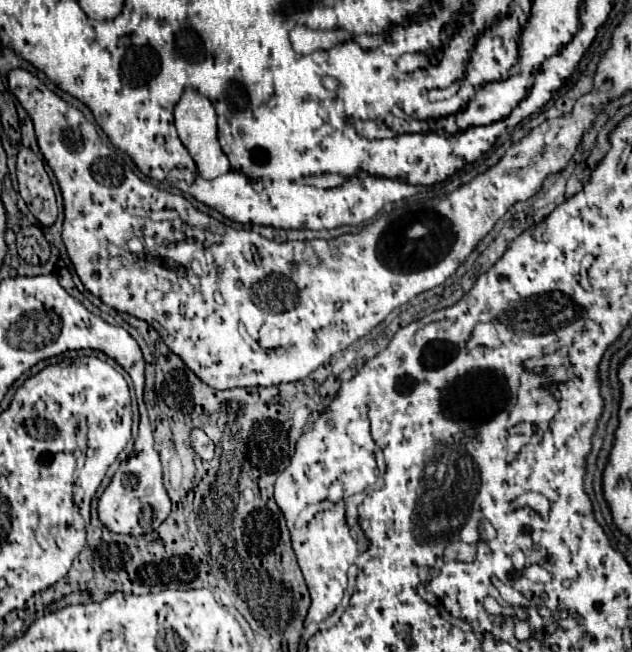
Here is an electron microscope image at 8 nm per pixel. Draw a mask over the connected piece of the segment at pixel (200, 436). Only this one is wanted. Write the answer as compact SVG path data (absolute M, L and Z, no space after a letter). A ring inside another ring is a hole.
M191 429L191 441L193 441L193 449L201 455L201 459L209 461L213 459L213 441L199 429Z

